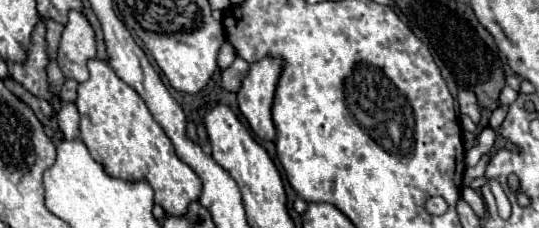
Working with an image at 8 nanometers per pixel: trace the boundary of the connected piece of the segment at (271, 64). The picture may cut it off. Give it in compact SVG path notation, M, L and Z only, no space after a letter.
M263 58L251 64L241 90L237 92L237 104L253 132L263 140L275 140L275 126L271 118L271 104L281 74L281 60Z

